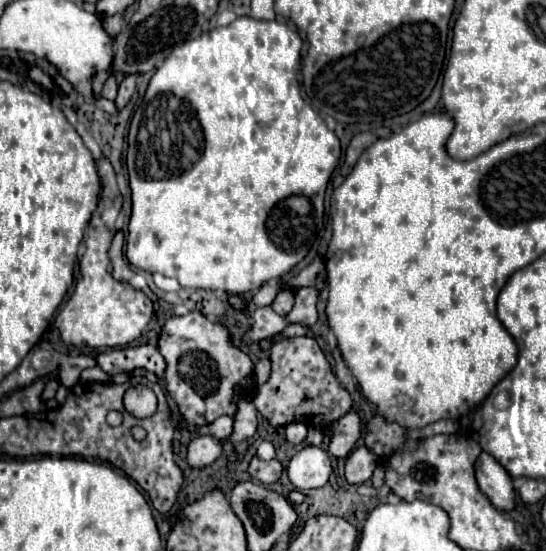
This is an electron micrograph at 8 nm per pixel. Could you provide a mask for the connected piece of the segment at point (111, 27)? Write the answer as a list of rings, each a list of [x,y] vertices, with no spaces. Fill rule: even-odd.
[[[122,16],[106,18],[106,20],[104,20],[104,28],[106,28],[106,34],[108,34],[110,38],[116,38],[116,34],[120,34],[120,30],[122,30]]]

